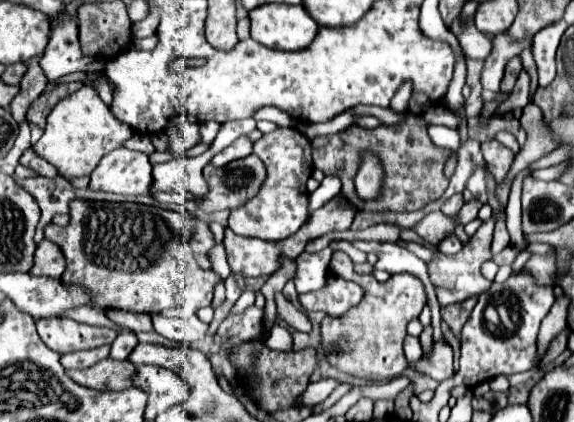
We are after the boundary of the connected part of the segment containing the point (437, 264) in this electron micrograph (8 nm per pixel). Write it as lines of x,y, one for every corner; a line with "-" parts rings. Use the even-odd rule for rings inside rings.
495,215
489,217
487,221
483,221
483,225
477,229
477,233
469,239
469,243
463,247
463,253
457,253
457,257
447,257
447,255
441,255
435,247
433,251
437,253
437,259
429,263
429,275
431,275
431,281
435,285
435,291
437,291
437,299
441,303
441,307
447,307
451,303
459,303
459,301
465,301
469,297
479,297
483,291
487,291
491,287
491,281
487,281
479,267
481,263
489,261
491,259
491,253
489,253
489,245
491,245
491,237
493,237
493,227
495,227

